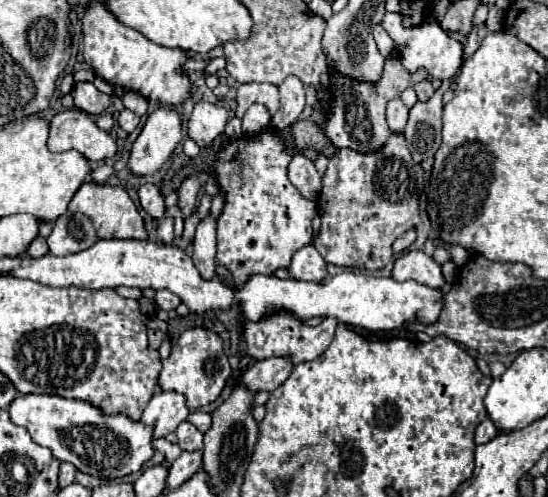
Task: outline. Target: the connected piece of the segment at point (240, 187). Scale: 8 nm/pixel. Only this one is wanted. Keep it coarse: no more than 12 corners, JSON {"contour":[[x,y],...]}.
{"contour":[[278,129],[212,163],[216,265],[238,289],[314,241]]}

